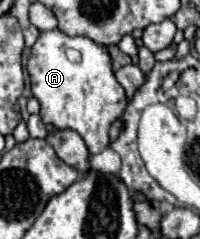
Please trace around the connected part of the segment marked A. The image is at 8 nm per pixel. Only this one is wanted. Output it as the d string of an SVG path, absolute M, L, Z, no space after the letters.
M60 29L42 31L32 47L26 69L32 81L32 95L40 103L40 117L46 125L54 125L60 131L76 131L92 155L108 147L110 125L122 117L128 99L114 77L112 61L104 47L84 37L68 37Z

